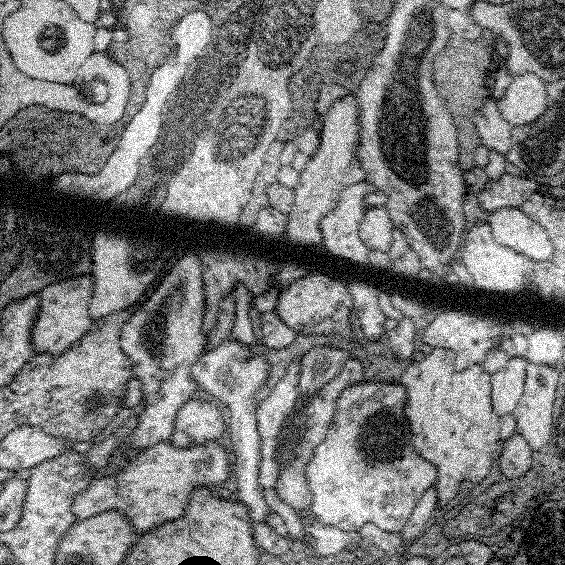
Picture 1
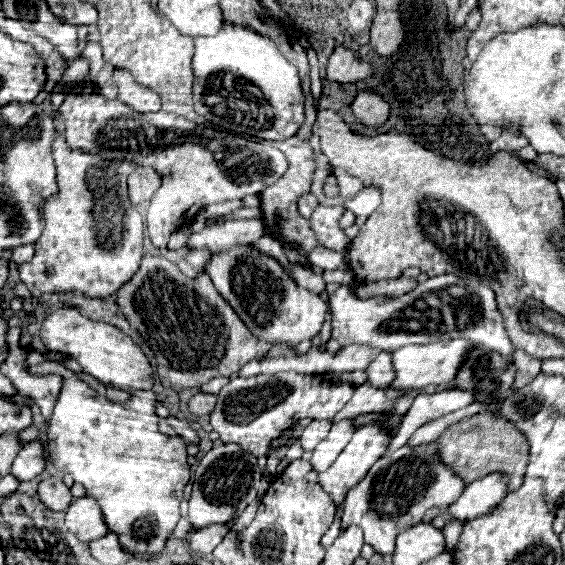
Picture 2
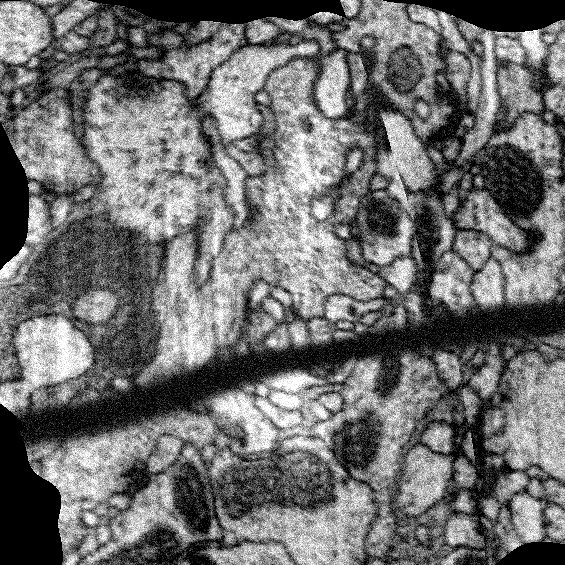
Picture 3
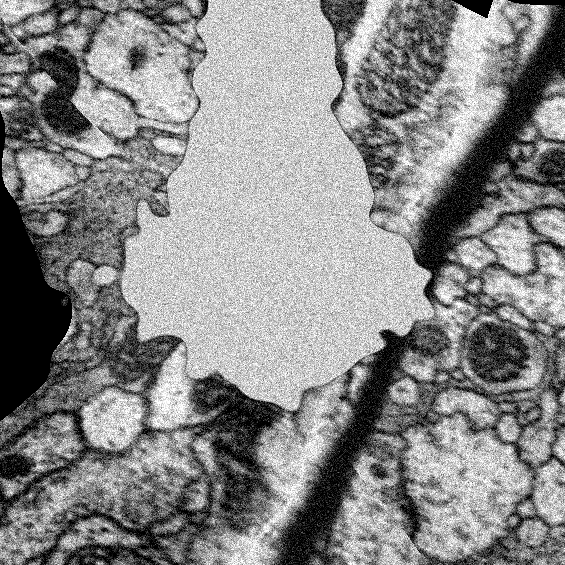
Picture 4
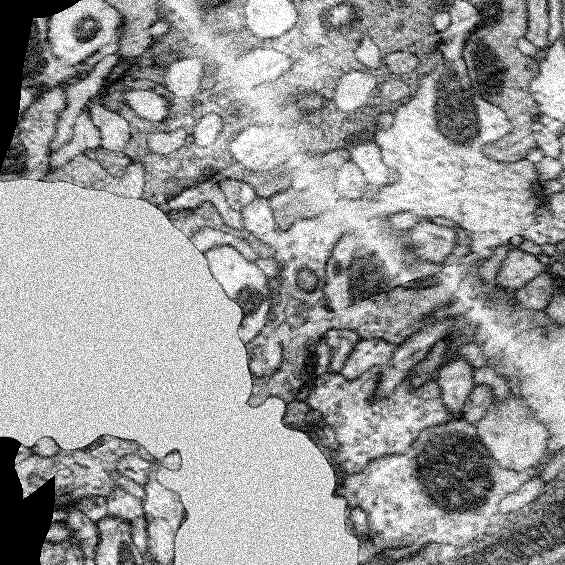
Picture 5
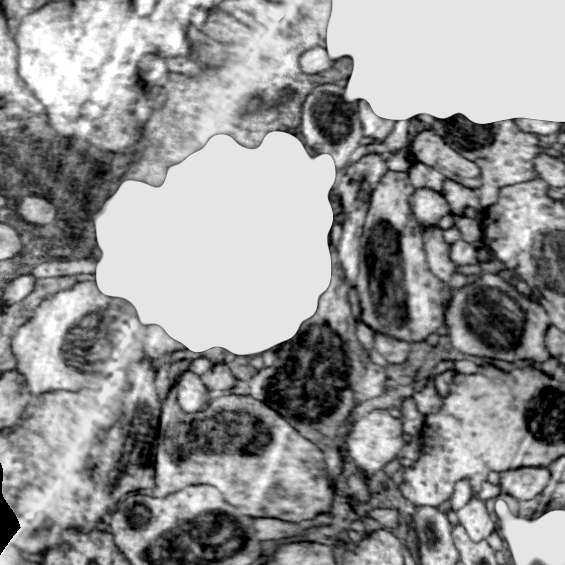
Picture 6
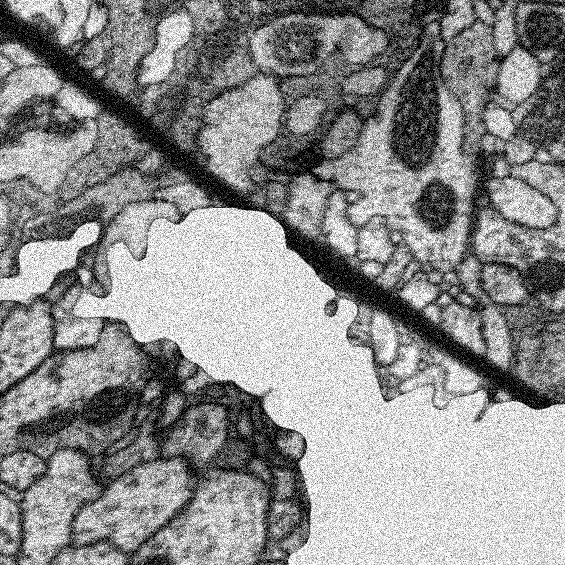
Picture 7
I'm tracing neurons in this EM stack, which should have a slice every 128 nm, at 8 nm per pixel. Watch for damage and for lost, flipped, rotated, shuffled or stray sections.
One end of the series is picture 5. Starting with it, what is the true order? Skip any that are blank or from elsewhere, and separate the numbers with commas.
5, 7, 1, 4, 2, 6, 3

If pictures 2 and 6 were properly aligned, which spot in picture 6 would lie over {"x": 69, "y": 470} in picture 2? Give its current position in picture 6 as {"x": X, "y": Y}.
{"x": 482, "y": 487}

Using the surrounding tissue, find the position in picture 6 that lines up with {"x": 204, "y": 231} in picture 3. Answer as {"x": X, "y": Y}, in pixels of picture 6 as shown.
{"x": 146, "y": 163}

